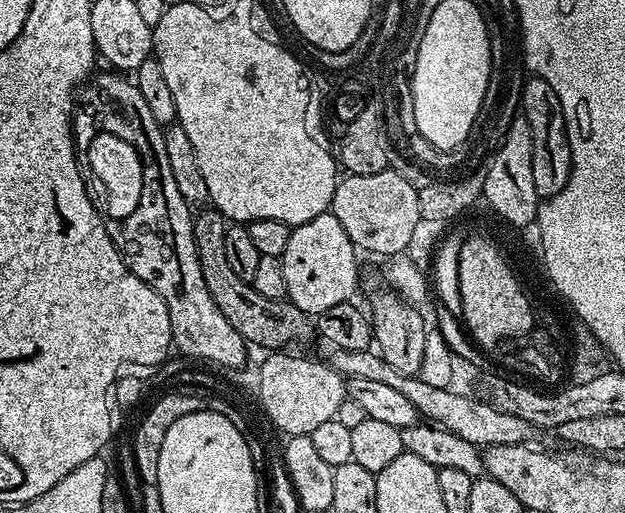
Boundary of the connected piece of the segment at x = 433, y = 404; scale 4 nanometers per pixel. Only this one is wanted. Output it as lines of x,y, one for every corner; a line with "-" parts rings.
334,348
326,351
325,361
343,375
344,379
364,378
365,380
377,380
381,384
389,384
396,392
401,392
417,408
419,414
428,423
444,426
449,432
461,436
461,440
469,440
469,444
480,448
488,446
500,446
501,444
517,444
522,446
532,441
533,427
521,416
509,416
509,412
501,412
498,406
491,406
481,398
470,398
469,396
453,396
447,388
435,388
425,384
423,379
414,374
397,372
397,368
389,368
385,364
383,355
374,349
369,350
336,350

